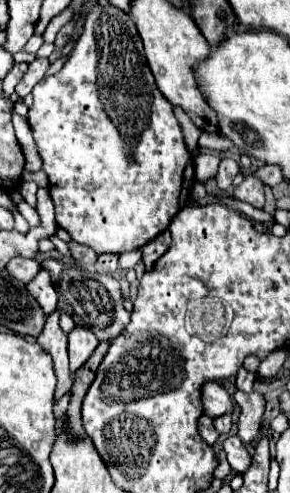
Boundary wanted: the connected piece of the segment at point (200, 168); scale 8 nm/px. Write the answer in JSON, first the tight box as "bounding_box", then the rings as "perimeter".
{"bounding_box":[195,154,219,182],"perimeter":[[[213,154],[195,156],[195,178],[201,180],[201,182],[215,178],[217,166],[219,166],[219,158],[213,156]]]}

